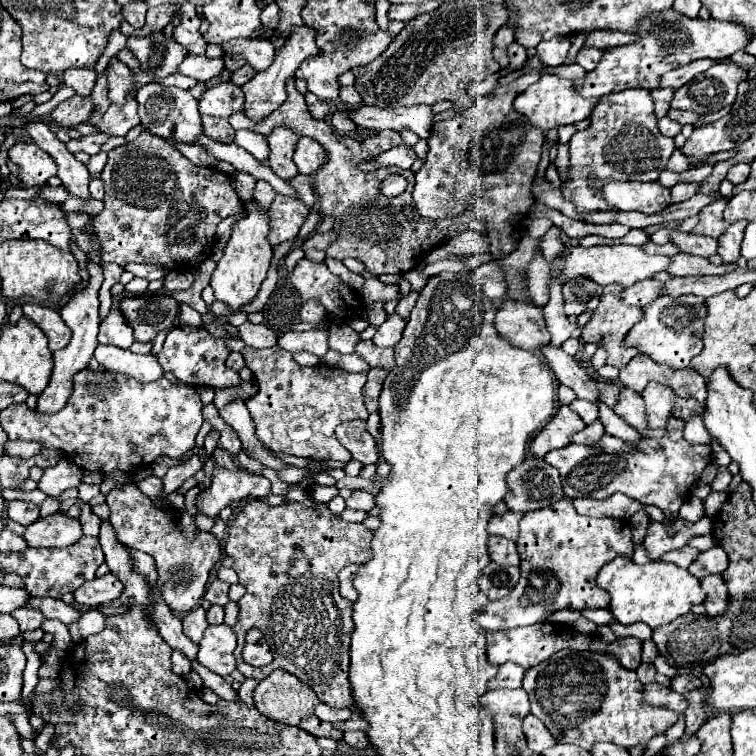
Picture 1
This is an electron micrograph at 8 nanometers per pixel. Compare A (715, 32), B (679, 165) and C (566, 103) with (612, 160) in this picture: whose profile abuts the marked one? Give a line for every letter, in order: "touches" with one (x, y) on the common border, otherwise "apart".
A: touches (624, 89)
B: touches (670, 158)
C: touches (592, 108)

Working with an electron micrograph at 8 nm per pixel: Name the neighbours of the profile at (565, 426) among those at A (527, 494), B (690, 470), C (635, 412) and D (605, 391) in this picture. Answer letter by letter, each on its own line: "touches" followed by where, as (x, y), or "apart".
A: touches (536, 456)
B: touches (555, 449)
C: apart
D: apart

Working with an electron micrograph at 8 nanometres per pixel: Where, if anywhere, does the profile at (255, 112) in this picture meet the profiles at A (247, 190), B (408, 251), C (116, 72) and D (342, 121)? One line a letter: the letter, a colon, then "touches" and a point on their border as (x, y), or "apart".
A: apart
B: touches (274, 110)
C: apart
D: apart

